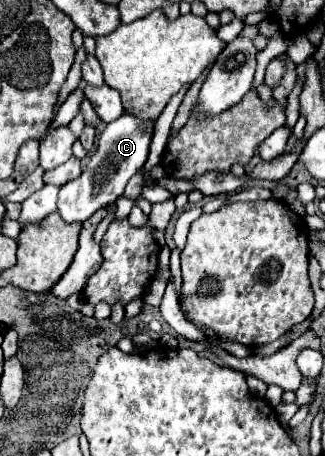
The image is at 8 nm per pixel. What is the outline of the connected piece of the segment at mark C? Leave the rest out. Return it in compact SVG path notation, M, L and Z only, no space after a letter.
M124 112L118 120L110 122L104 128L104 132L100 134L100 140L98 140L98 148L96 148L96 152L90 154L90 160L88 160L86 168L82 170L80 178L60 186L58 212L64 222L84 222L94 212L112 206L124 194L128 180L134 174L138 174L138 170L144 166L148 152L150 152L150 142L152 142L156 120L150 120L144 126L142 126L142 122L146 122L146 120L140 120L140 116L136 116L136 114Z

